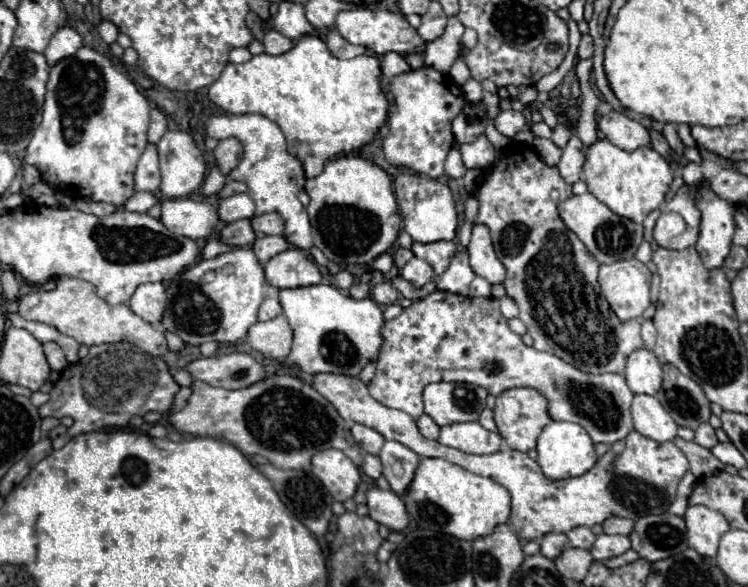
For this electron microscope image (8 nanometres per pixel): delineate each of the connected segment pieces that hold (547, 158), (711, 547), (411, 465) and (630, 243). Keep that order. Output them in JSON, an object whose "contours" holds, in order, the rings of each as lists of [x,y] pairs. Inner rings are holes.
{"contours":[[[[535,138],[535,140],[533,140],[533,148],[537,150],[537,154],[543,158],[543,162],[545,162],[547,166],[557,166],[557,164],[559,164],[561,150],[559,150],[551,140]]],[[[689,506],[685,512],[687,536],[691,532],[691,548],[701,556],[715,558],[721,536],[729,530],[729,522],[705,506]]],[[[385,442],[379,458],[383,462],[383,474],[389,480],[391,490],[399,496],[405,496],[419,466],[419,456],[399,442]]],[[[585,192],[581,196],[571,196],[565,202],[559,204],[559,216],[567,224],[569,230],[577,234],[577,238],[587,246],[591,256],[601,264],[611,264],[615,260],[633,258],[639,244],[643,242],[643,226],[621,218],[615,212],[611,212],[605,204],[601,204],[591,192]]]]}

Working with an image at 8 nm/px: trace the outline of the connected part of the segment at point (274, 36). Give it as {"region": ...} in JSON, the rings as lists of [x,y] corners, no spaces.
{"region":[[[267,30],[263,36],[263,46],[267,54],[277,56],[277,54],[285,54],[293,46],[293,40],[281,36],[277,30]]]}

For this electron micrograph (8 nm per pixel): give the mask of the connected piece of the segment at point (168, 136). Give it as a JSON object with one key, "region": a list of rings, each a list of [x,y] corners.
{"region":[[[165,132],[163,138],[157,144],[159,150],[159,162],[161,162],[161,186],[159,192],[167,198],[183,198],[183,196],[191,196],[195,190],[199,190],[199,186],[205,180],[205,158],[203,152],[197,148],[195,140],[187,134],[187,132]]]}

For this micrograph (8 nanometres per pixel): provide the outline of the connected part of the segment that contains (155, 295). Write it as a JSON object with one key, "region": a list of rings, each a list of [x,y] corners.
{"region":[[[143,284],[129,300],[129,308],[149,324],[159,324],[167,306],[163,284]]]}

